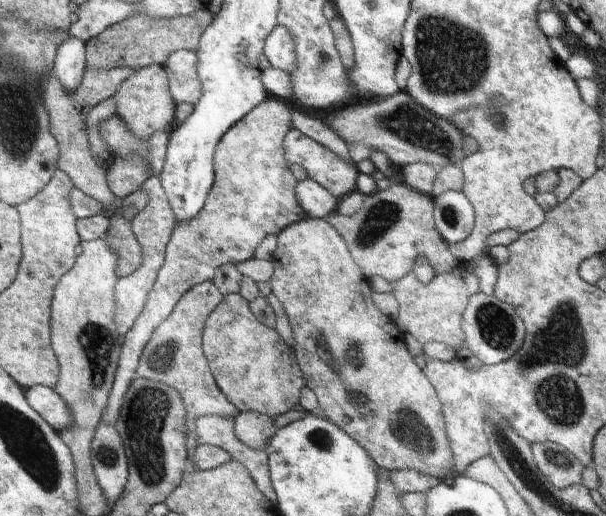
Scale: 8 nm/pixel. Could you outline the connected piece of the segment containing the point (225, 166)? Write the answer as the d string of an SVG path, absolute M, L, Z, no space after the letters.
M268 97L255 109L252 109L241 121L238 121L219 140L214 153L214 184L207 194L201 211L189 221L179 222L172 231L169 243L164 251L163 265L158 269L154 286L148 293L145 307L140 311L133 327L124 337L114 382L108 395L108 402L102 413L102 422L113 425L119 417L123 398L131 382L137 377L136 367L143 348L153 335L153 330L168 315L171 315L175 304L195 285L211 282L219 266L236 264L253 258L253 253L267 235L277 237L283 228L297 223L306 217L304 209L296 198L298 180L290 170L285 157L283 140L292 128L292 108L276 97Z

